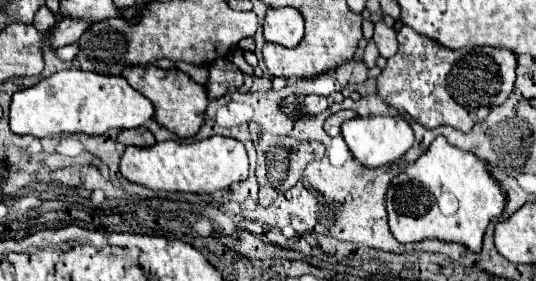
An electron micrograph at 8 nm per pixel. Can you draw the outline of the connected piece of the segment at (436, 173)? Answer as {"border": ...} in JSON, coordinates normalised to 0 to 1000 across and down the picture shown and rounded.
{"border":[[[817,484],[776,577],[754,591],[750,612],[728,641],[720,683],[728,826],[746,868],[817,847],[866,868],[881,897],[896,897],[903,826],[914,783],[937,769],[940,726],[944,698],[914,626],[907,577],[843,520],[828,484]]]}

